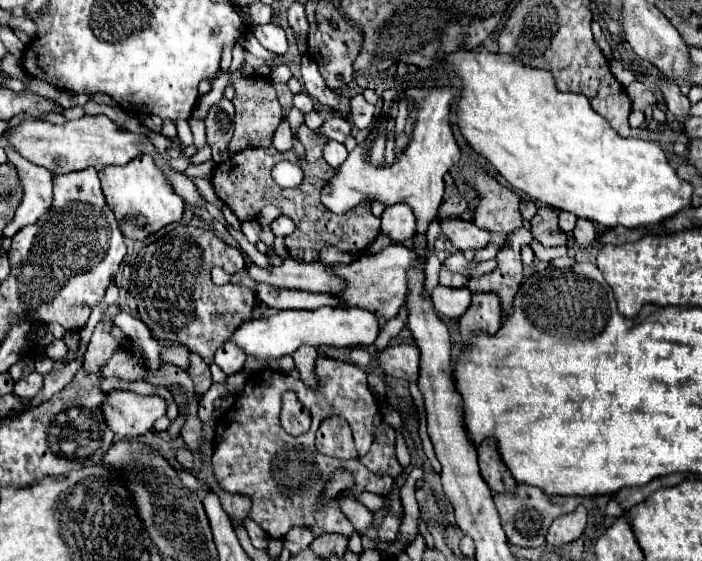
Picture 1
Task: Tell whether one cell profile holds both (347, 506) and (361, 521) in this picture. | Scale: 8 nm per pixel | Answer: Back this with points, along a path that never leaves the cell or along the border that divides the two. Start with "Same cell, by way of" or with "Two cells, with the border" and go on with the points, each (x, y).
Same cell, by way of (355, 513)

